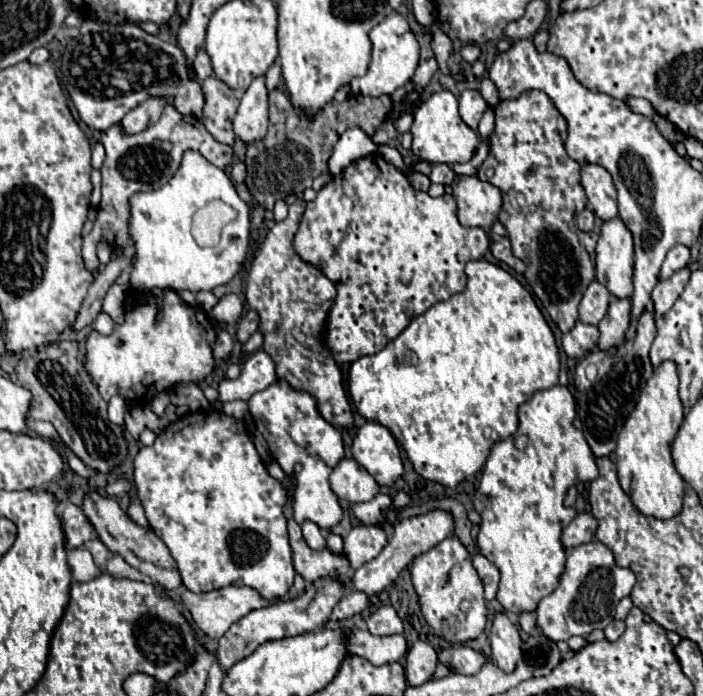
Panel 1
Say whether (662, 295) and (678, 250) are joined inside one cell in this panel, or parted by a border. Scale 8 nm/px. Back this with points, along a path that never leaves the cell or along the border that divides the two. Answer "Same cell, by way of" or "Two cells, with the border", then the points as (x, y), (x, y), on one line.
Two cells, with the border (659, 279), (668, 279), (669, 277), (671, 277), (673, 273), (675, 273), (676, 270), (682, 269), (684, 266), (687, 266), (689, 264)

